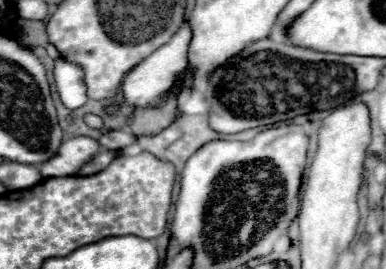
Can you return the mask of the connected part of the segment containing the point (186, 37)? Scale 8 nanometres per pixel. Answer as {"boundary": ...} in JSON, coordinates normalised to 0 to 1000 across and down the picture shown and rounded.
{"boundary":[[[487,82],[446,134],[440,156],[430,156],[425,171],[415,171],[409,186],[399,186],[383,216],[373,216],[363,238],[352,238],[326,297],[321,297],[321,327],[316,349],[326,364],[332,387],[342,394],[373,394],[373,387],[394,387],[404,364],[415,364],[425,342],[435,342],[435,327],[446,327],[446,312],[456,312],[461,283],[477,275],[482,245],[487,245],[487,171],[497,149],[497,112],[487,97]]]}

